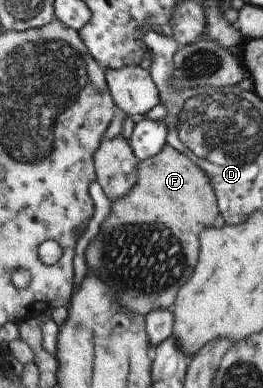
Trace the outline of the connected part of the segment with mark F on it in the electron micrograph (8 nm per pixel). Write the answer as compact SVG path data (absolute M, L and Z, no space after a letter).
M166 144L157 155L138 162L137 183L131 188L131 193L127 197L122 197L117 203L112 202L111 215L101 227L103 235L97 235L93 239L93 243L85 253L87 257L85 261L113 289L121 305L125 305L135 313L145 315L153 309L174 305L177 293L195 271L200 249L200 233L207 227L218 228L223 224L224 219L219 211L215 190L209 176L187 155Z

